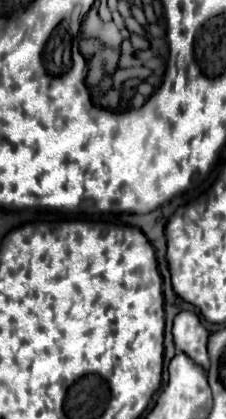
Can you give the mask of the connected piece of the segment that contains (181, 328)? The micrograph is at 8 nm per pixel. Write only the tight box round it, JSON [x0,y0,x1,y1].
[173,312,209,372]

